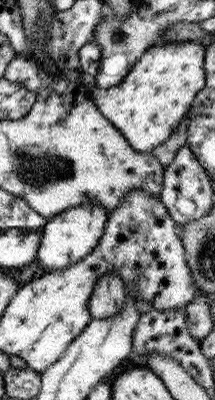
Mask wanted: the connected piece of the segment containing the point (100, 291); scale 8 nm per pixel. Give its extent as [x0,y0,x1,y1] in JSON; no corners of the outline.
[88,273,127,319]

